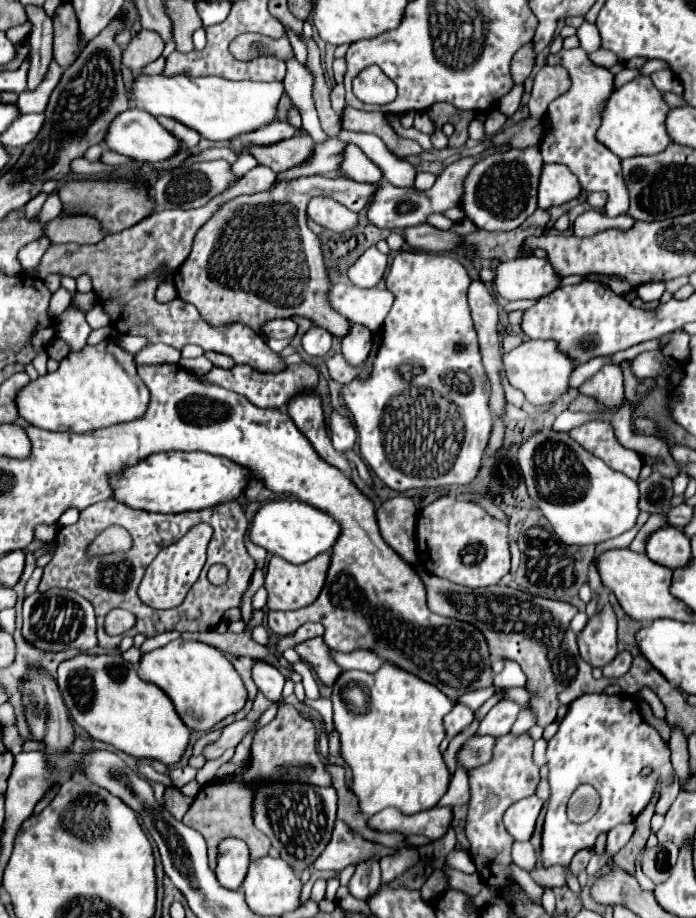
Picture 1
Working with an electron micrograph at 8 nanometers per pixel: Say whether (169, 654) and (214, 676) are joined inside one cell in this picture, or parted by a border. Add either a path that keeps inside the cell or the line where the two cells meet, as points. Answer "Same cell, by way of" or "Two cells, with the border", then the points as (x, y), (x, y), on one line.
Same cell, by way of (182, 659), (192, 665)

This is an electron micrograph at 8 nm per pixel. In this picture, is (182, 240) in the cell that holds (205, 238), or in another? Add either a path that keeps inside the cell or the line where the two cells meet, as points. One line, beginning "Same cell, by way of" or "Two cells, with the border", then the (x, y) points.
Two cells, with the border (175, 270), (178, 270), (180, 265), (189, 258), (192, 243), (198, 229), (206, 221), (209, 221), (212, 215), (223, 208), (225, 204)

